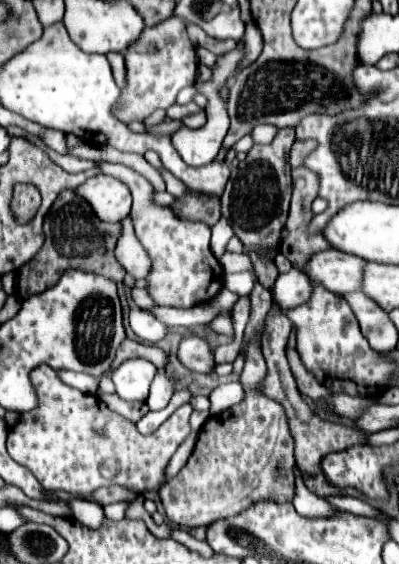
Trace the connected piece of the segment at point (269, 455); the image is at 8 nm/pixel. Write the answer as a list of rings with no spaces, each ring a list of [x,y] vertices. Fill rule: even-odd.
[[[250,346],[244,358],[240,382],[246,400],[220,416],[212,416],[200,430],[198,444],[186,466],[160,488],[166,518],[172,524],[198,528],[212,520],[228,518],[256,500],[288,502],[294,498],[294,444],[284,408],[266,398],[258,388],[266,376],[266,362],[260,348]]]

